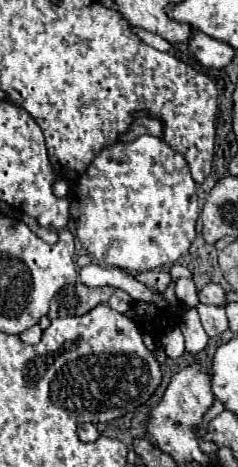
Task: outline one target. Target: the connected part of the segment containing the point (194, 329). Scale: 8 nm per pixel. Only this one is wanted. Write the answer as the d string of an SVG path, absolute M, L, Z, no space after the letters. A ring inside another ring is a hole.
M188 308L186 310L186 316L182 318L182 326L180 328L182 328L182 334L186 338L186 352L196 354L206 346L208 336L206 336L202 324L200 324L196 308Z

